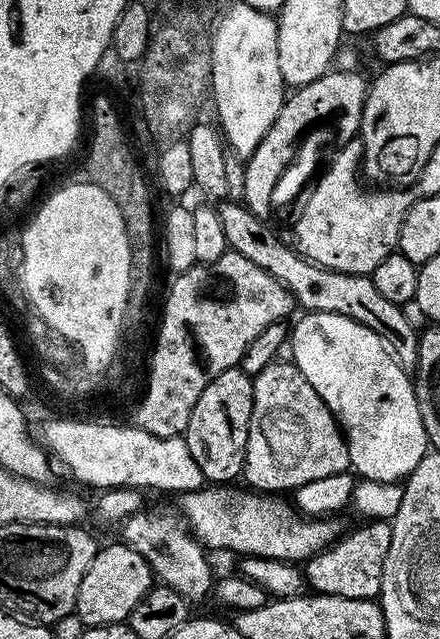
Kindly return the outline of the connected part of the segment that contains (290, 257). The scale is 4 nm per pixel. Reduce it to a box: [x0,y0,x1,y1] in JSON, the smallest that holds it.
[217,202,419,373]

